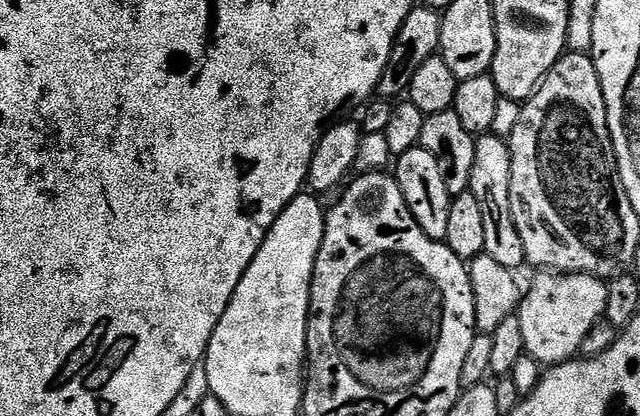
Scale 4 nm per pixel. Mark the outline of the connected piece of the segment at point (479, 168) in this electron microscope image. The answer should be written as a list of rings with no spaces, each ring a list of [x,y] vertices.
[[[488,134],[480,136],[475,142],[473,154],[473,174],[471,175],[470,192],[481,205],[482,221],[485,225],[485,253],[501,262],[501,266],[519,270],[525,264],[525,246],[521,246],[521,234],[517,234],[517,226],[511,209],[511,146],[504,137]]]

